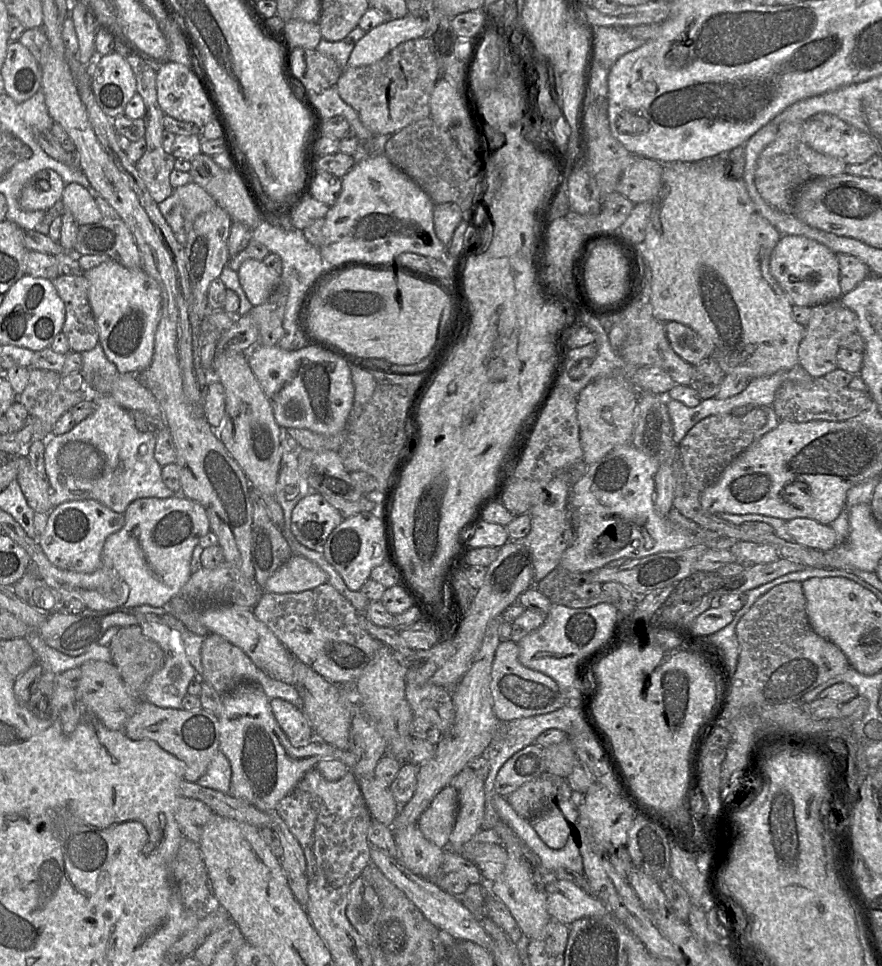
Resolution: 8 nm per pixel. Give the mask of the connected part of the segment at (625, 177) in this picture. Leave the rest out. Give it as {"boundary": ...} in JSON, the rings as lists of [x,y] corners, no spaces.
{"boundary":[[[634,156],[618,183],[618,191],[634,204],[652,202],[662,185],[664,164],[641,156]]]}

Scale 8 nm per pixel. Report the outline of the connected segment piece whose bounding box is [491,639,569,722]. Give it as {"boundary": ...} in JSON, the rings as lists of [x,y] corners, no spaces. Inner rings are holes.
{"boundary":[[[501,640],[492,665],[491,694],[496,717],[503,722],[547,714],[569,703],[558,684],[549,676],[525,667],[519,661],[519,647],[512,640]]]}

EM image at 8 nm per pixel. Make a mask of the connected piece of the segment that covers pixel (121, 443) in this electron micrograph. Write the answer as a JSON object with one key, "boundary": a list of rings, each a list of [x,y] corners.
{"boundary":[[[90,393],[90,398],[93,398],[96,402],[96,407],[94,412],[85,418],[83,421],[76,423],[76,425],[67,433],[62,435],[52,435],[46,440],[44,461],[45,461],[45,471],[46,478],[50,485],[50,501],[53,507],[56,507],[64,502],[73,501],[73,500],[96,500],[113,510],[114,512],[124,514],[127,507],[135,500],[142,498],[169,498],[175,493],[166,487],[161,478],[161,466],[154,459],[154,448],[155,448],[155,435],[151,432],[139,432],[134,425],[134,418],[131,411],[123,408],[118,405],[111,397],[109,396],[96,396],[93,393]]]}

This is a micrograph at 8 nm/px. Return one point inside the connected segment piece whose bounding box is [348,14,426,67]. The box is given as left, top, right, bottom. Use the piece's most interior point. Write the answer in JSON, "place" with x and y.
{"place":[378,42]}

